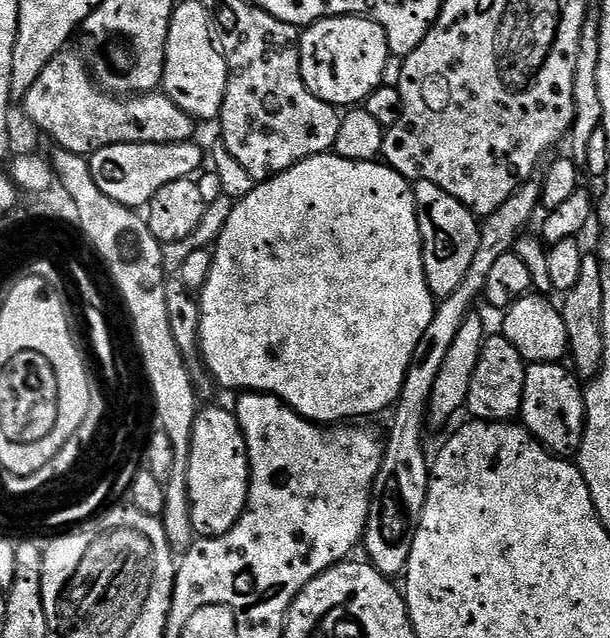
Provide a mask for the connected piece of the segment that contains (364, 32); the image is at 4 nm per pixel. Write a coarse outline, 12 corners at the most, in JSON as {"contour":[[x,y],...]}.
{"contour":[[365,16],[310,25],[299,45],[307,89],[362,105],[384,83],[391,47]]}

